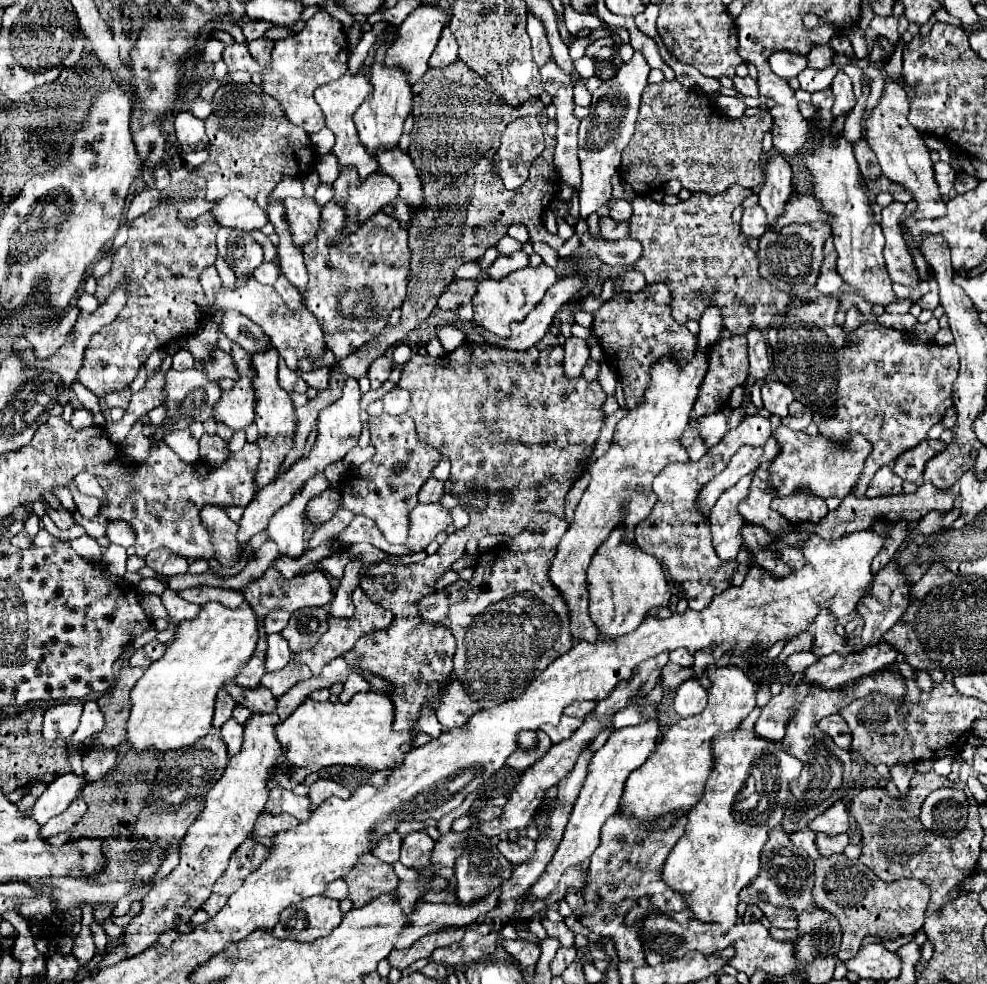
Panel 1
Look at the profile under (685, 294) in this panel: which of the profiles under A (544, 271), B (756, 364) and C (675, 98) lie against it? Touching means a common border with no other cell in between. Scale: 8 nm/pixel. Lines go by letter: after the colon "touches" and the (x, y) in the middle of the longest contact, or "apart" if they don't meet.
A: apart
B: touches (756, 327)
C: touches (724, 190)

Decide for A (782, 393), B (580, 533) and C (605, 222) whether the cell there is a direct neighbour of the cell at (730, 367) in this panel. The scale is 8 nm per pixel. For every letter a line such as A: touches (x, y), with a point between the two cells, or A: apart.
A: apart
B: touches (702, 378)
C: apart

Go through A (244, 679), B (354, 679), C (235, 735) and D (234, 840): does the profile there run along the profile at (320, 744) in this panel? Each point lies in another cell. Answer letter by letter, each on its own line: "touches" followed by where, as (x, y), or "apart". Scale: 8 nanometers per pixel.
A: apart
B: touches (353, 695)
C: apart
D: touches (283, 721)

